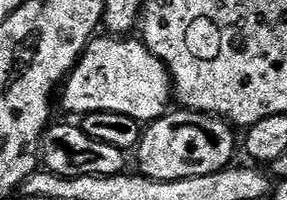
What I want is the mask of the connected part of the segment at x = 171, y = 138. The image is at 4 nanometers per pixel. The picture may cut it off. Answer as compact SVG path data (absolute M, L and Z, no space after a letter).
M183 108L173 109L164 114L156 122L147 123L146 129L140 135L139 173L145 174L150 180L190 180L194 176L210 176L219 170L226 170L233 165L236 150L232 145L237 145L238 134L231 122L214 114L203 114L197 110Z

